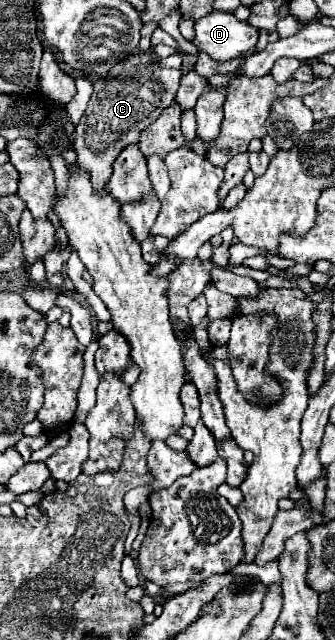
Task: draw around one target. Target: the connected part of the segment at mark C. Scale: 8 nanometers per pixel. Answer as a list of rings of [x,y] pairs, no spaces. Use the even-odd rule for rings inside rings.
[[[153,52],[131,54],[123,62],[115,64],[107,76],[101,76],[93,86],[93,96],[89,106],[75,128],[75,152],[77,164],[91,172],[91,184],[101,190],[111,176],[113,162],[123,150],[123,146],[137,142],[139,134],[147,130],[159,112],[163,112],[171,102],[175,102],[175,92],[179,88],[179,70],[161,68],[161,58]],[[107,146],[107,150],[105,150]]]

